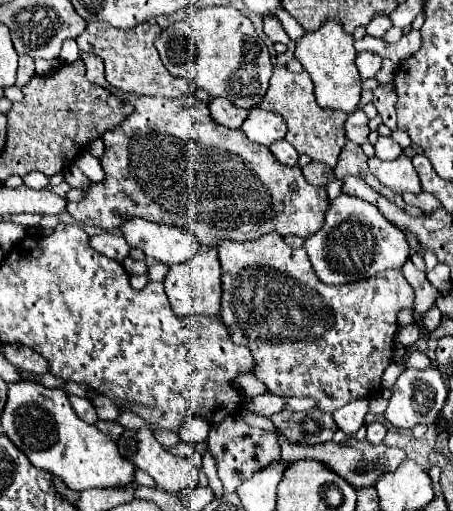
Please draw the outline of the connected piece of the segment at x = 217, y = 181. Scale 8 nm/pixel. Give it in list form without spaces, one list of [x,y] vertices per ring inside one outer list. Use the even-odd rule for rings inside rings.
[[[81,53],[81,61],[87,67],[85,77],[91,83],[105,87],[117,97],[133,103],[135,111],[121,125],[117,125],[117,129],[111,129],[101,137],[105,143],[101,165],[107,177],[101,183],[91,183],[83,201],[67,205],[67,211],[79,223],[97,225],[109,231],[121,227],[129,217],[143,217],[155,223],[185,227],[197,235],[201,245],[217,245],[221,239],[253,241],[265,233],[277,233],[281,237],[293,233],[305,239],[323,227],[325,211],[331,205],[325,187],[321,189],[309,185],[299,167],[281,165],[267,147],[251,143],[241,129],[227,129],[217,125],[209,115],[207,101],[199,101],[193,95],[167,99],[123,93],[107,83],[103,63],[97,59],[97,55]]]

